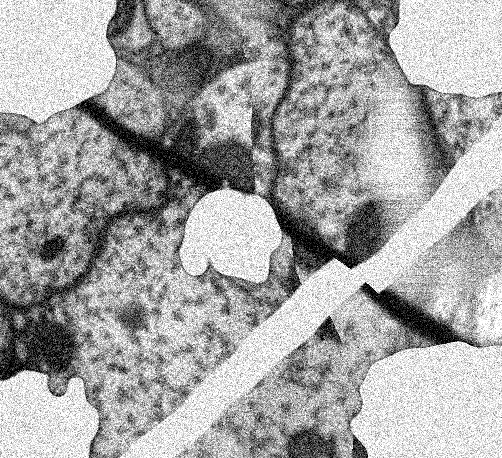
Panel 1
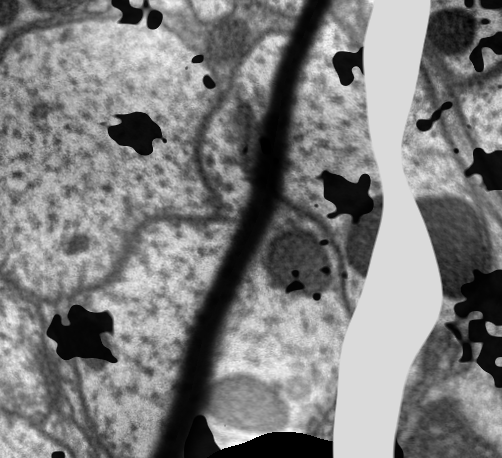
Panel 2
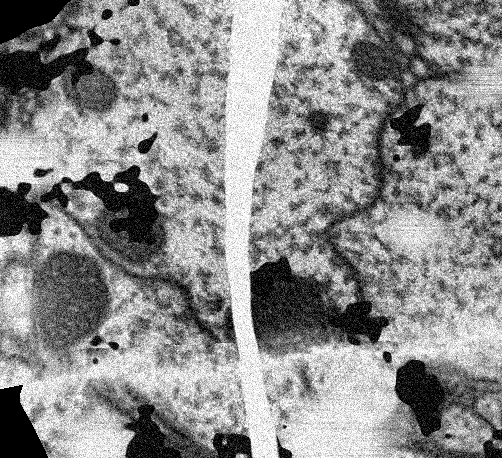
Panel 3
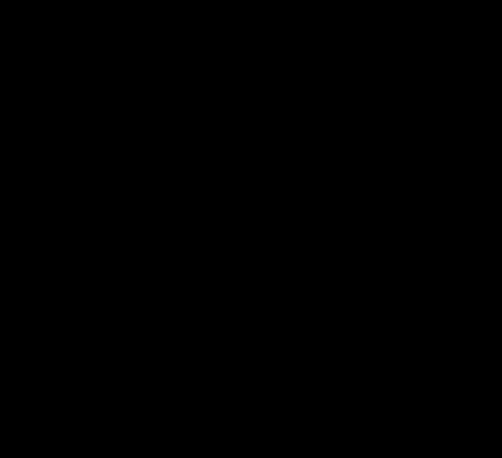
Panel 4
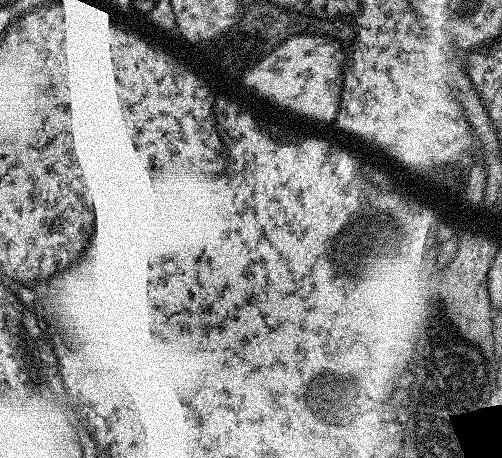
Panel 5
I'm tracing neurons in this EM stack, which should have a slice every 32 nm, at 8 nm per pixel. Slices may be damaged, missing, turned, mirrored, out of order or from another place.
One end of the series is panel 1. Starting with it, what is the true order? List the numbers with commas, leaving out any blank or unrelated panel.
1, 3, 2, 5

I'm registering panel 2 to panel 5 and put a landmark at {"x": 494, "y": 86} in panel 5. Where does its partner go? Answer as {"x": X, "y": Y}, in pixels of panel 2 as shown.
{"x": 484, "y": 124}

